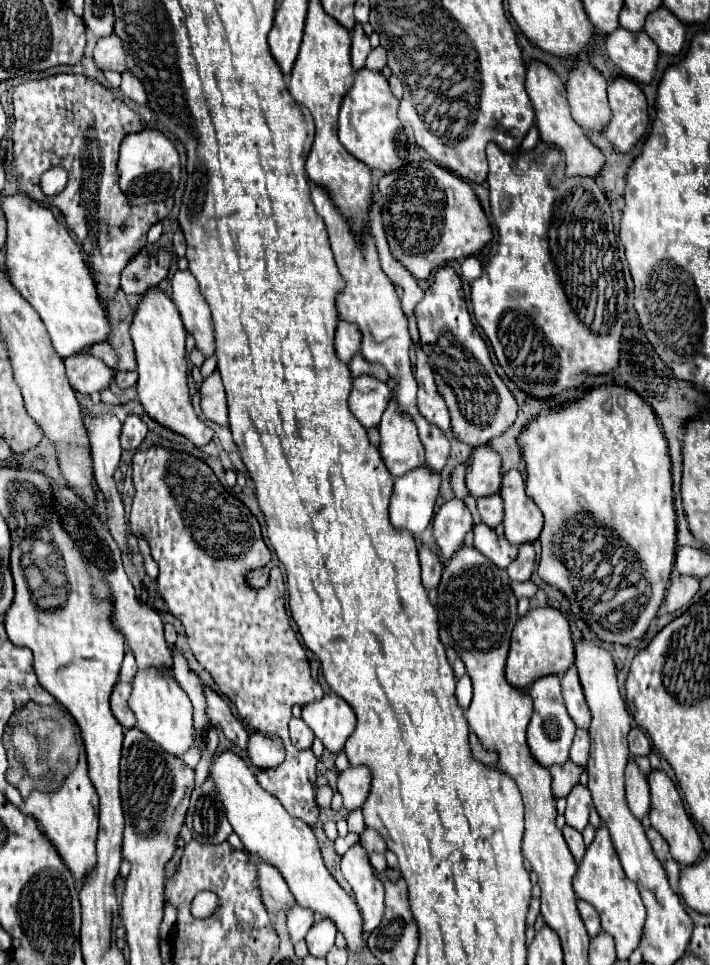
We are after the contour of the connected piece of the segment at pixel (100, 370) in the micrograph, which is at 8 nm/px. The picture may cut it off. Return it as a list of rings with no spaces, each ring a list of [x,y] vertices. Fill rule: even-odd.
[[[76,354],[76,358],[66,358],[64,364],[70,386],[80,394],[102,392],[110,386],[112,370],[92,354]]]

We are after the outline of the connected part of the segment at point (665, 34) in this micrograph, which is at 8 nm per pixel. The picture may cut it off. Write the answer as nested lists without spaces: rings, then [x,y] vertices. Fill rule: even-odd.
[[[660,6],[658,10],[654,10],[652,14],[648,14],[646,22],[644,22],[644,30],[646,34],[656,42],[656,46],[660,48],[660,52],[666,54],[678,54],[684,46],[684,36],[686,36],[686,28],[684,24],[664,6]]]

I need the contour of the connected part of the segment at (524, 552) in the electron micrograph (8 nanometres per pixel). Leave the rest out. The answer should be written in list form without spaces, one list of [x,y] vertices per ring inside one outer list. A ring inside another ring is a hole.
[[[520,544],[518,556],[516,556],[514,562],[506,568],[510,580],[512,580],[512,582],[524,582],[524,580],[530,580],[532,570],[534,570],[534,560],[536,560],[534,546],[532,546],[532,544]]]

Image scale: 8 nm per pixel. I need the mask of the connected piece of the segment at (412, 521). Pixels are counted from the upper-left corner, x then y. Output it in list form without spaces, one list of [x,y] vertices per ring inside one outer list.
[[[420,466],[394,482],[390,500],[390,522],[396,530],[408,530],[420,536],[434,516],[434,504],[440,490],[440,476]]]

